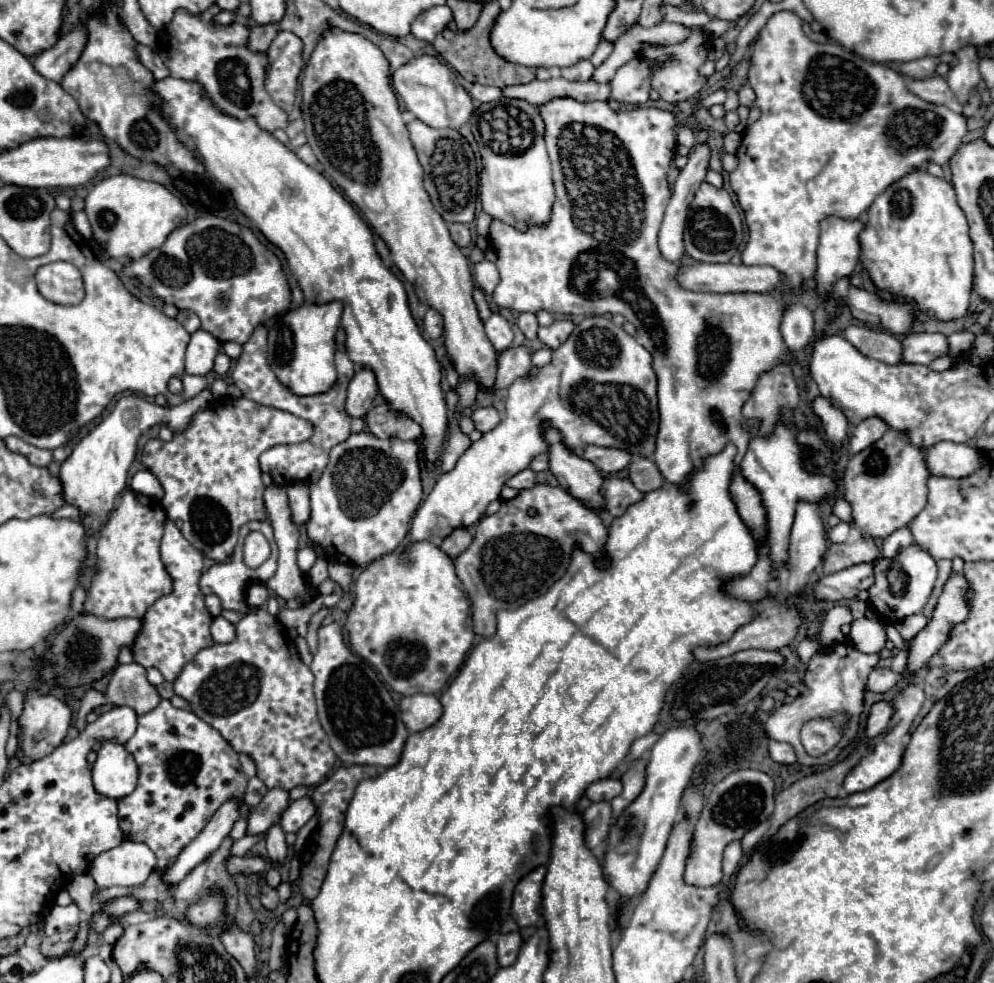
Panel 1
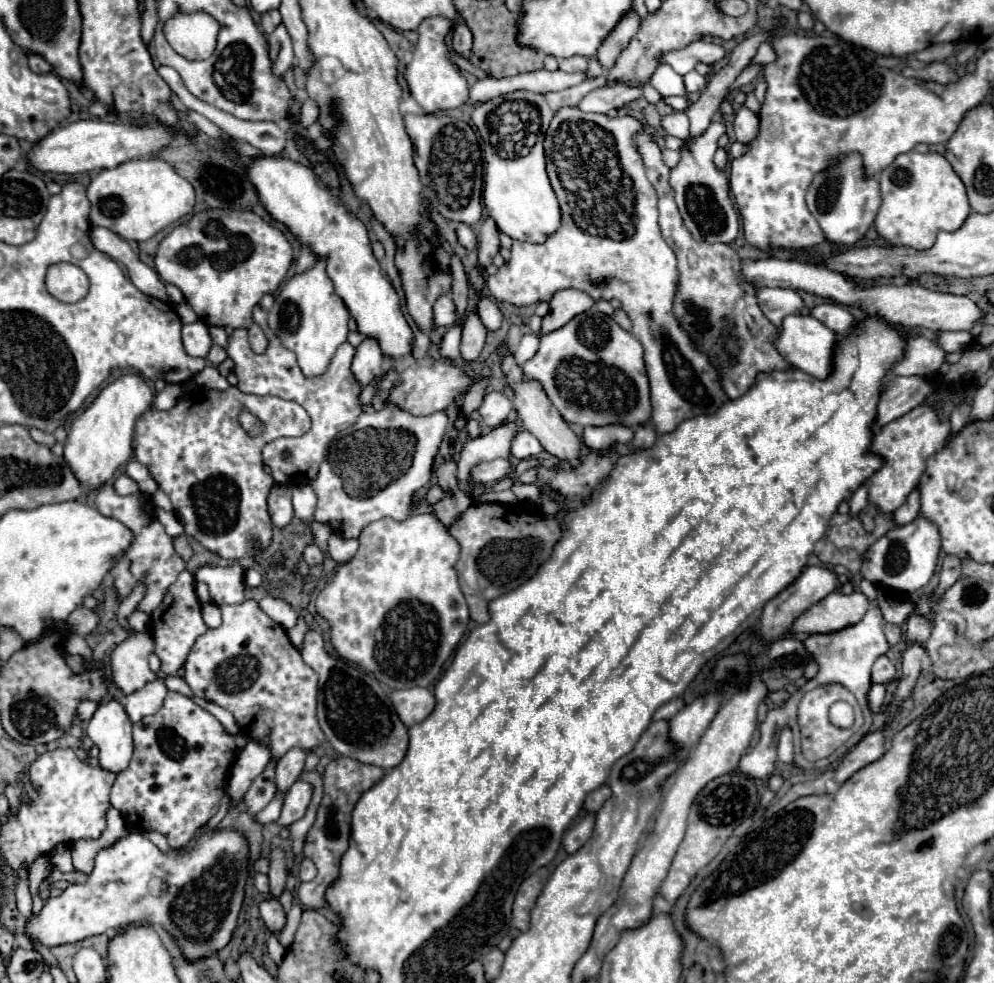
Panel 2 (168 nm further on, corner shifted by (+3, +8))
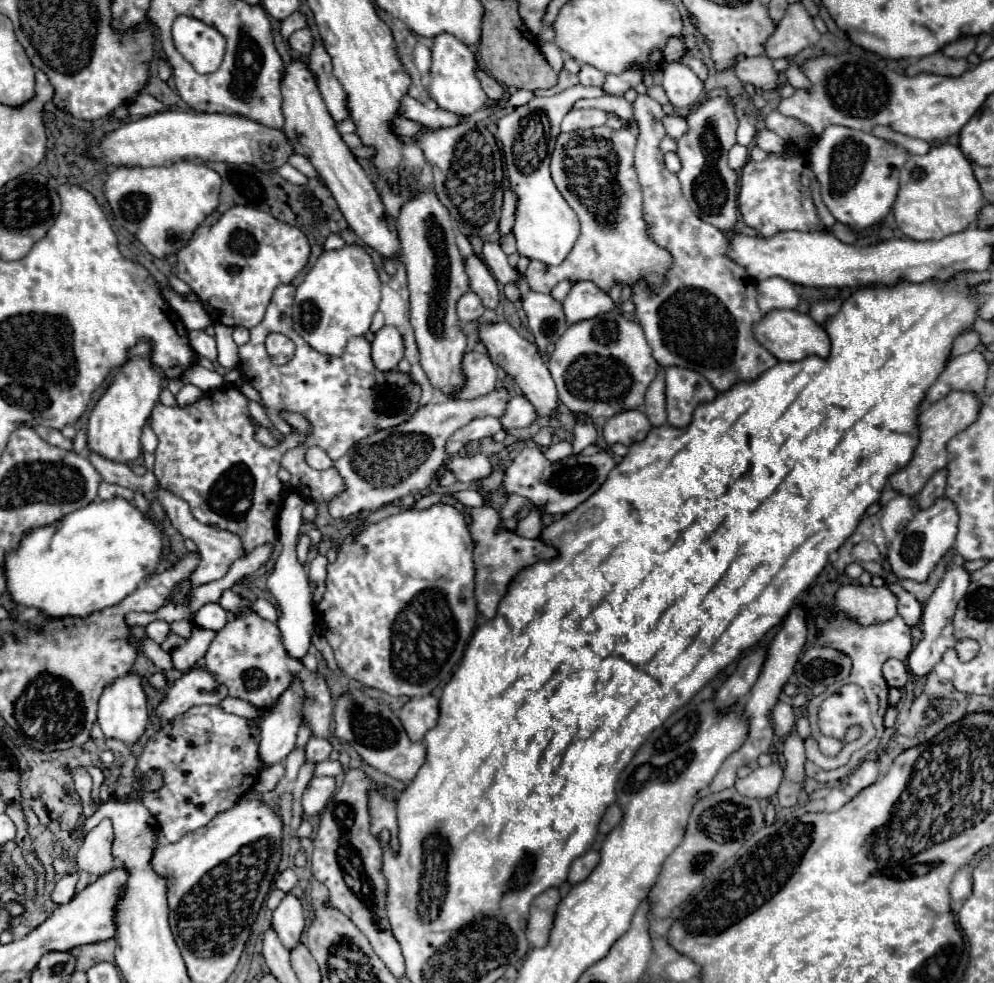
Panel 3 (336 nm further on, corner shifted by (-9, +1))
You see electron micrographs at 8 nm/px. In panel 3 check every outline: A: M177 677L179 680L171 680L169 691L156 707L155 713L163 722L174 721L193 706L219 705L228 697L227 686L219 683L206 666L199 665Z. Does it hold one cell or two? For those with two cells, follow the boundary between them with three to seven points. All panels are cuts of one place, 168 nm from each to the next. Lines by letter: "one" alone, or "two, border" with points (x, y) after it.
A: one

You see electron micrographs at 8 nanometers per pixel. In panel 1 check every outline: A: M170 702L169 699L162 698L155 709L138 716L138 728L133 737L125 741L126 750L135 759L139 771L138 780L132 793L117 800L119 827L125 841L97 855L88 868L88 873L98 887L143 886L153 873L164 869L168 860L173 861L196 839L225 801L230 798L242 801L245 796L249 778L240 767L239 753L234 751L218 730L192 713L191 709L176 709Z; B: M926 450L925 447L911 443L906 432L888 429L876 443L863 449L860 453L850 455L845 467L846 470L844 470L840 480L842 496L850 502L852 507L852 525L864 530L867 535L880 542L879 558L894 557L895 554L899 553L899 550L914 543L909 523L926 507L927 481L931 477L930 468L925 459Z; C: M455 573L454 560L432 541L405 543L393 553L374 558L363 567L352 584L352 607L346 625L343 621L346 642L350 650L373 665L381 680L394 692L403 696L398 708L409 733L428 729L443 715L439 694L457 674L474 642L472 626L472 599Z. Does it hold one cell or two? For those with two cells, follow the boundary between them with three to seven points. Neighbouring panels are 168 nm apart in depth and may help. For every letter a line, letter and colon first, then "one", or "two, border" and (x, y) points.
A: two, border (125, 840), (143, 842), (153, 853), (158, 868)
B: two, border (908, 525), (905, 524), (896, 528), (879, 541)
C: two, border (437, 695), (417, 693), (403, 696)

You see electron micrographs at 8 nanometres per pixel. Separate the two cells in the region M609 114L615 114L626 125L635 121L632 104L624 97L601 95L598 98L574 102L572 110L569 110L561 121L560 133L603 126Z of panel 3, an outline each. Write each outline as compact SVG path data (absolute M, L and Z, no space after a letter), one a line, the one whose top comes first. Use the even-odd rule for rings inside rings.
M601 95L601 97L598 98L586 98L574 102L573 108L603 110L608 114L615 114L626 125L635 121L634 111L632 111L632 104L627 102L624 97Z
M572 108L567 112L561 121L560 133L575 132L603 126L608 120L609 114L598 109L576 109Z

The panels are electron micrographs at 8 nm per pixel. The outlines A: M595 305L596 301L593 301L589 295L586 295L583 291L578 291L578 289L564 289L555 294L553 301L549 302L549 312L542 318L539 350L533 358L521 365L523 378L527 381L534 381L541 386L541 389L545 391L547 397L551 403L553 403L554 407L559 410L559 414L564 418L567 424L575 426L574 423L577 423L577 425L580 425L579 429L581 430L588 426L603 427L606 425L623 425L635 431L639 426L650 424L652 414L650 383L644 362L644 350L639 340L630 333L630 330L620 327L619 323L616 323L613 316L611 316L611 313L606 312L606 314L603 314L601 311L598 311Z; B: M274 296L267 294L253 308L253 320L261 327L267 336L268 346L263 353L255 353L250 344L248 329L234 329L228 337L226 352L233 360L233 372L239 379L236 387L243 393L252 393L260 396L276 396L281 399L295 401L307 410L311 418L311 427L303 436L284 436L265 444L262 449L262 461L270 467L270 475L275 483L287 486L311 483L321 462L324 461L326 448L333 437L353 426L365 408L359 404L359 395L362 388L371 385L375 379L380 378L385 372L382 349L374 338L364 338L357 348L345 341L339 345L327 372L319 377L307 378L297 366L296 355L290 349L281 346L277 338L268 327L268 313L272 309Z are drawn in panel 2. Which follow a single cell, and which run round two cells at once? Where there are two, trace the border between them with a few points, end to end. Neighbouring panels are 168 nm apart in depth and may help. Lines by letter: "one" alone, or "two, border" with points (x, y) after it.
A: two, border (594, 307), (590, 307), (577, 314), (559, 328), (540, 336)
B: two, border (356, 348), (350, 370), (354, 379), (362, 387)

